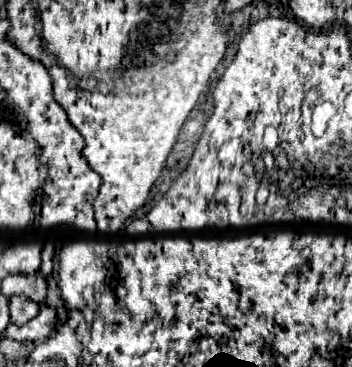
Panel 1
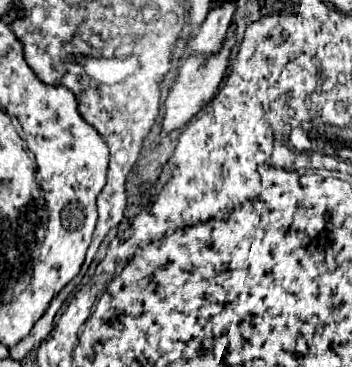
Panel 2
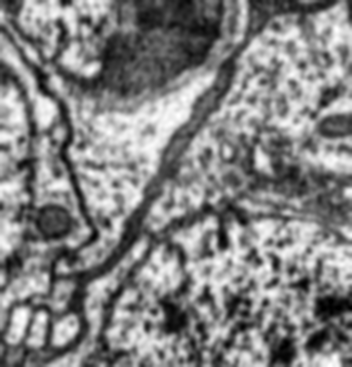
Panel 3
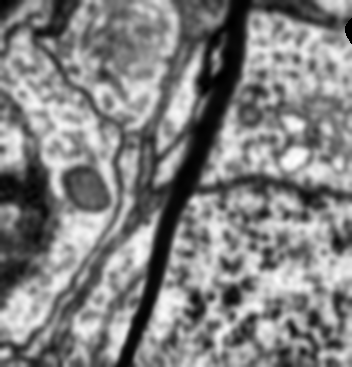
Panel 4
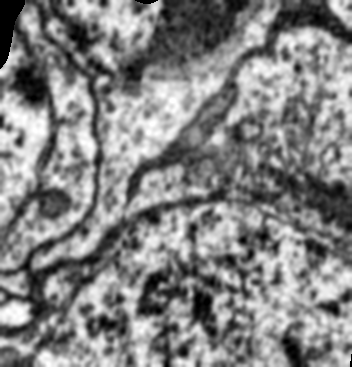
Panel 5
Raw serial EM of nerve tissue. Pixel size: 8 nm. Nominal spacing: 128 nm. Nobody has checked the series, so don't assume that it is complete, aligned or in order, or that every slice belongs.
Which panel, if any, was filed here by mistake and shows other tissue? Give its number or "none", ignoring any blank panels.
none

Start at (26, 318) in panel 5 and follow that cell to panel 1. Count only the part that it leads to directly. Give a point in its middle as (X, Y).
(43, 327)

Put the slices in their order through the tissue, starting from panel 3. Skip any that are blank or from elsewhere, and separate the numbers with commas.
3, 5, 1, 2, 4

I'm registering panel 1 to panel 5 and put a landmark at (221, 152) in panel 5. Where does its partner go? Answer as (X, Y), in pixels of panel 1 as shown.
(213, 177)

